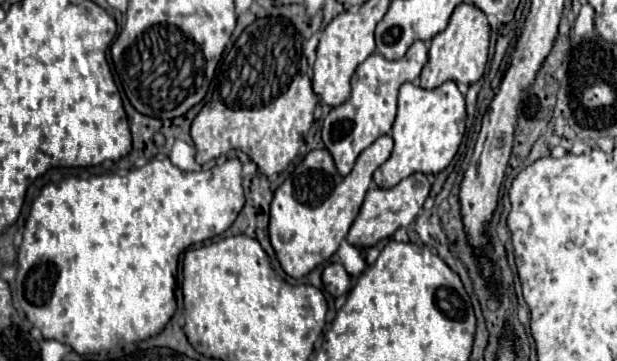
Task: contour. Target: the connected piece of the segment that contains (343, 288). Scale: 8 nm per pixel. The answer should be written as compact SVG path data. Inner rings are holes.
M329 264L323 270L323 286L333 298L345 296L351 288L351 276L343 268L343 264Z

